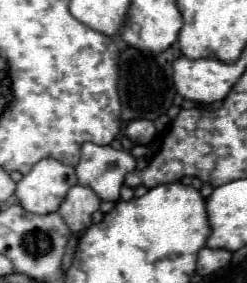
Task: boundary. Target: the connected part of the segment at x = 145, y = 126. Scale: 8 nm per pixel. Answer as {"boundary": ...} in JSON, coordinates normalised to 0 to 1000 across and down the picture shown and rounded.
{"boundary":[[[530,424],[506,452],[506,481],[538,509],[603,509],[628,488],[628,445],[611,424]]]}

